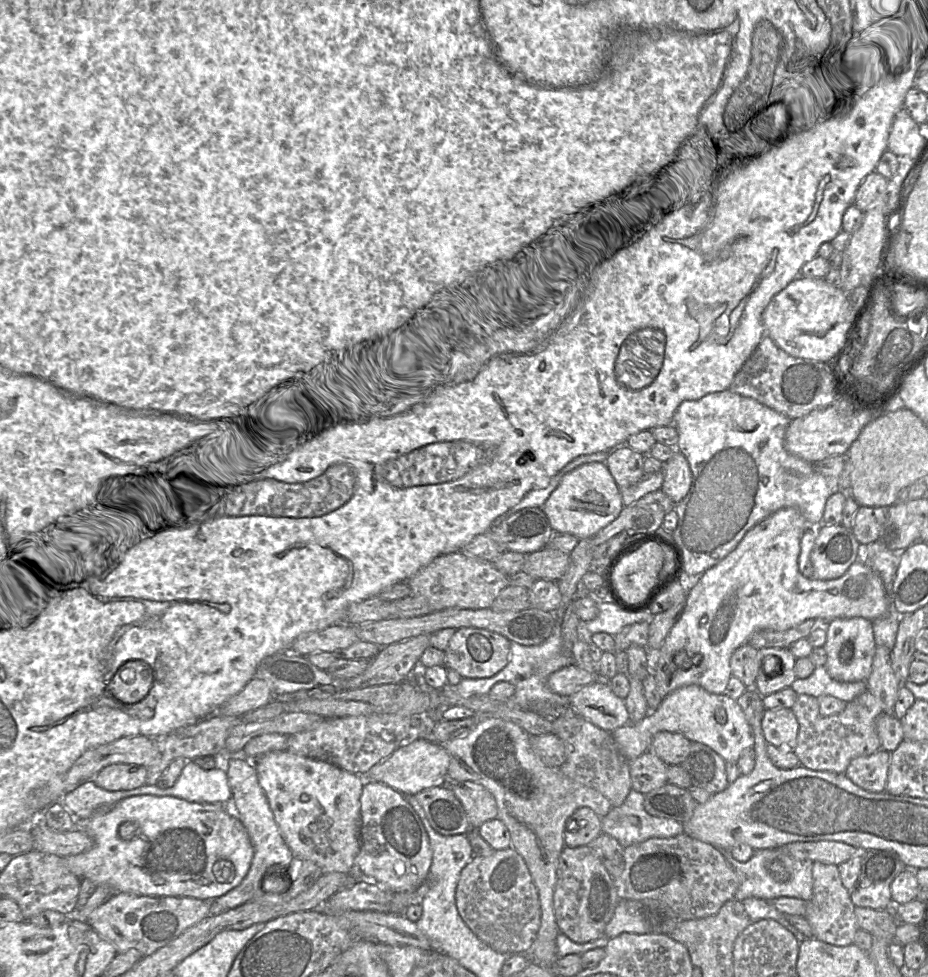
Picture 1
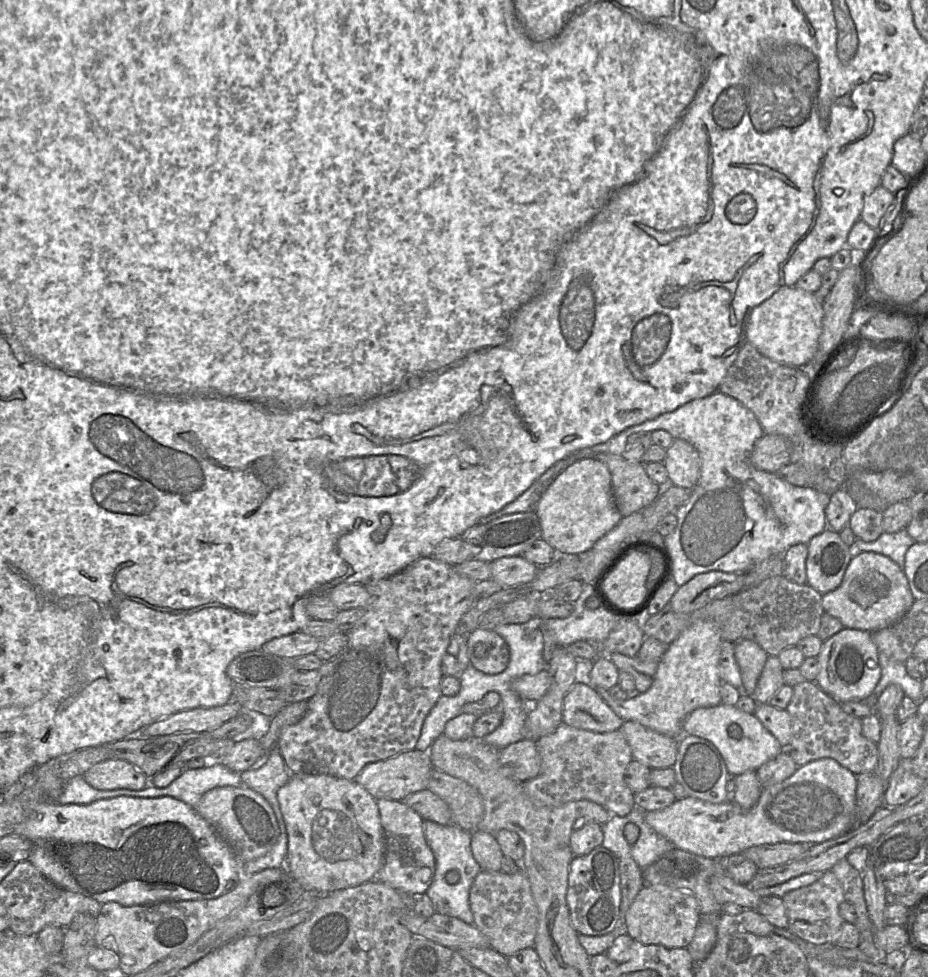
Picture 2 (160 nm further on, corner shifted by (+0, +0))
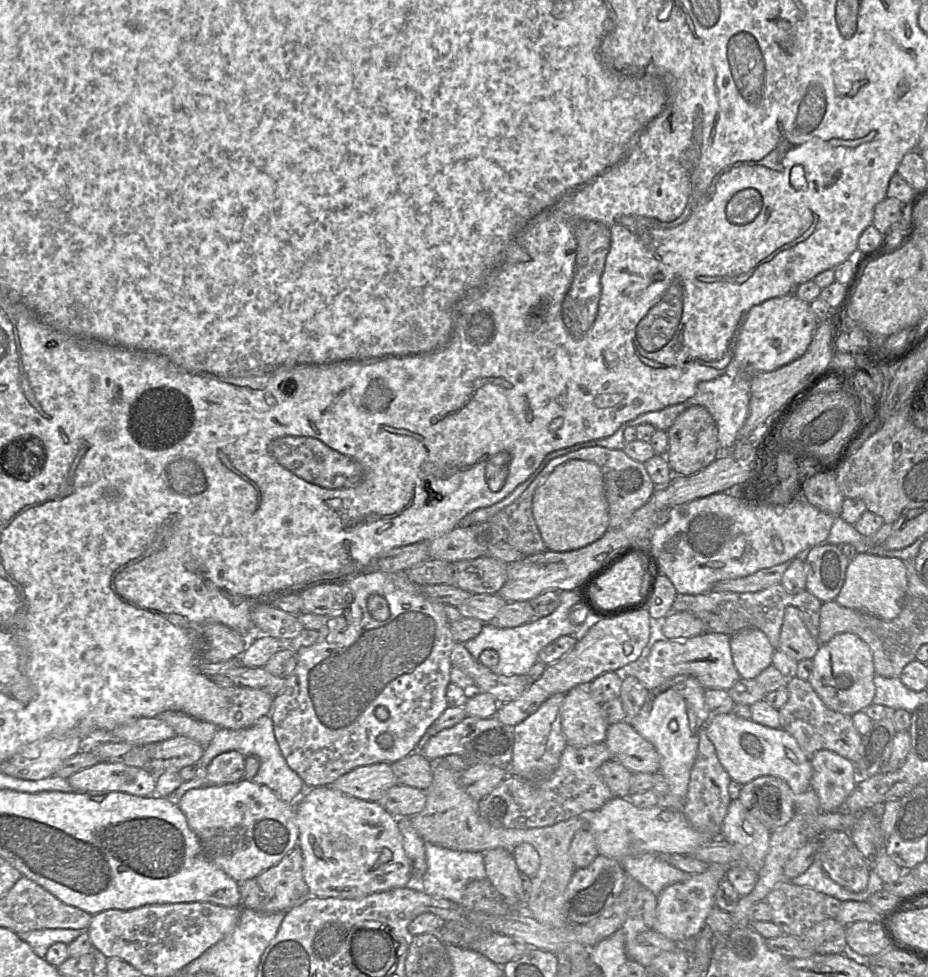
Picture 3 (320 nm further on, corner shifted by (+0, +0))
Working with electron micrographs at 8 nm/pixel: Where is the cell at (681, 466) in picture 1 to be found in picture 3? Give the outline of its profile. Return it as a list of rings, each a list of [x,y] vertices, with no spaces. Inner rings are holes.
[[[691,406],[682,412],[667,430],[668,450],[665,455],[674,475],[691,476],[719,456],[718,429],[711,413],[703,406]]]

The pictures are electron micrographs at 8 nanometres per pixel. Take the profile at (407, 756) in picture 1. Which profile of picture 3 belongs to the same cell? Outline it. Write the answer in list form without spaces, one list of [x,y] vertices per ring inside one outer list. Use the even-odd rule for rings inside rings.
[[[376,763],[359,766],[342,775],[329,786],[355,798],[378,802],[388,789],[397,784],[391,764]]]

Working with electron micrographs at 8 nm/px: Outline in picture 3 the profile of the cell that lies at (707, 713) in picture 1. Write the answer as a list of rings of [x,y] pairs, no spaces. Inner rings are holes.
[[[733,715],[712,716],[706,728],[707,736],[714,745],[717,757],[731,780],[741,785],[761,776],[776,776],[783,779],[793,792],[795,813],[817,814],[819,798],[811,786],[811,757],[799,747],[796,739],[782,728],[773,729]]]

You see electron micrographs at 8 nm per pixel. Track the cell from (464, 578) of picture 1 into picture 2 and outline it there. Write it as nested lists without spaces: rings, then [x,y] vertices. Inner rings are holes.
[[[424,557],[416,560],[402,571],[390,577],[364,585],[370,594],[369,603],[365,607],[365,614],[346,632],[348,639],[346,647],[332,659],[323,662],[322,666],[318,669],[321,679],[316,693],[307,700],[307,710],[302,719],[296,724],[285,728],[280,736],[279,753],[283,757],[286,767],[291,774],[325,774],[354,780],[366,765],[416,748],[423,722],[438,699],[442,696],[442,659],[445,654],[447,654],[447,648],[461,618],[478,600],[476,596],[476,583],[477,582],[460,574],[454,565],[447,564],[433,557]]]

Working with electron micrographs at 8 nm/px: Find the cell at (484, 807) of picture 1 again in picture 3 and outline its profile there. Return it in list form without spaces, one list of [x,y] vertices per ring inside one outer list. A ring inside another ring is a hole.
[[[414,751],[394,762],[391,768],[398,784],[415,787],[425,792],[433,781],[431,761],[420,751]]]

